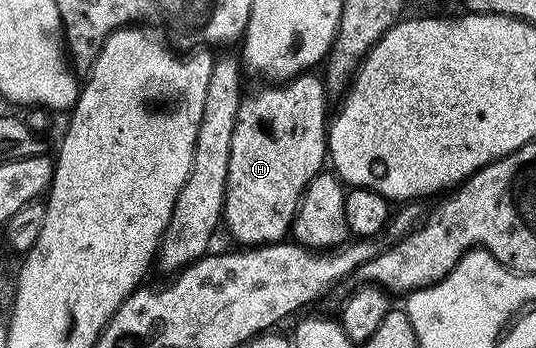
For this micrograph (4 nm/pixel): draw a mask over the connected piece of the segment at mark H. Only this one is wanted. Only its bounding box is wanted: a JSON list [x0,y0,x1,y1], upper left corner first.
[222,71,329,247]

